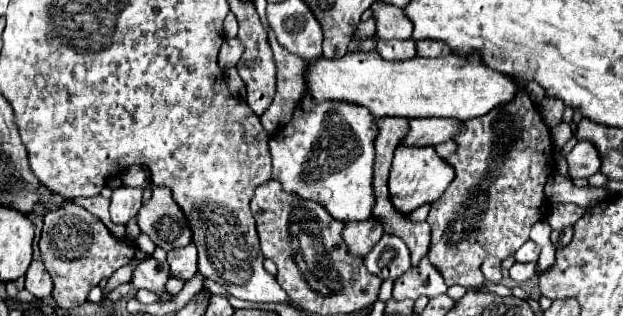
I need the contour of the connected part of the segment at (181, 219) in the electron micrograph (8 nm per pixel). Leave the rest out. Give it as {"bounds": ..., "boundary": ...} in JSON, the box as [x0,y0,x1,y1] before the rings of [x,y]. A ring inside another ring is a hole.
{"bounds":[137,186,191,250],"boundary":[[[153,186],[153,196],[141,206],[137,224],[163,250],[191,244],[191,228],[167,186]]]}

